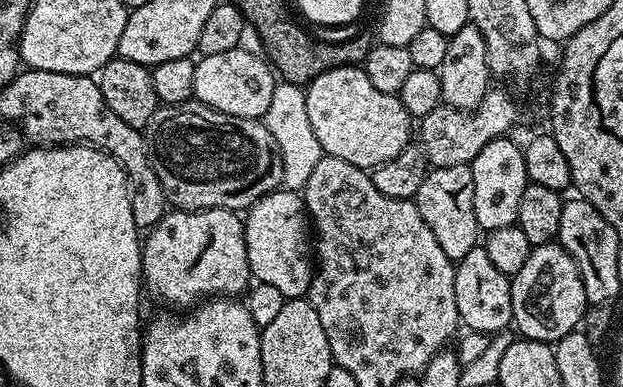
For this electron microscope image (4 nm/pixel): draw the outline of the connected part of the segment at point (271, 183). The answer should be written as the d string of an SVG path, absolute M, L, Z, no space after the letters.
M196 102L166 104L151 114L151 122L147 122L143 135L149 151L149 165L155 174L159 174L165 199L174 209L198 212L208 208L229 208L240 213L252 208L254 202L268 192L276 192L282 187L283 158L275 138L271 138L271 130L267 130L261 120L235 118Z

